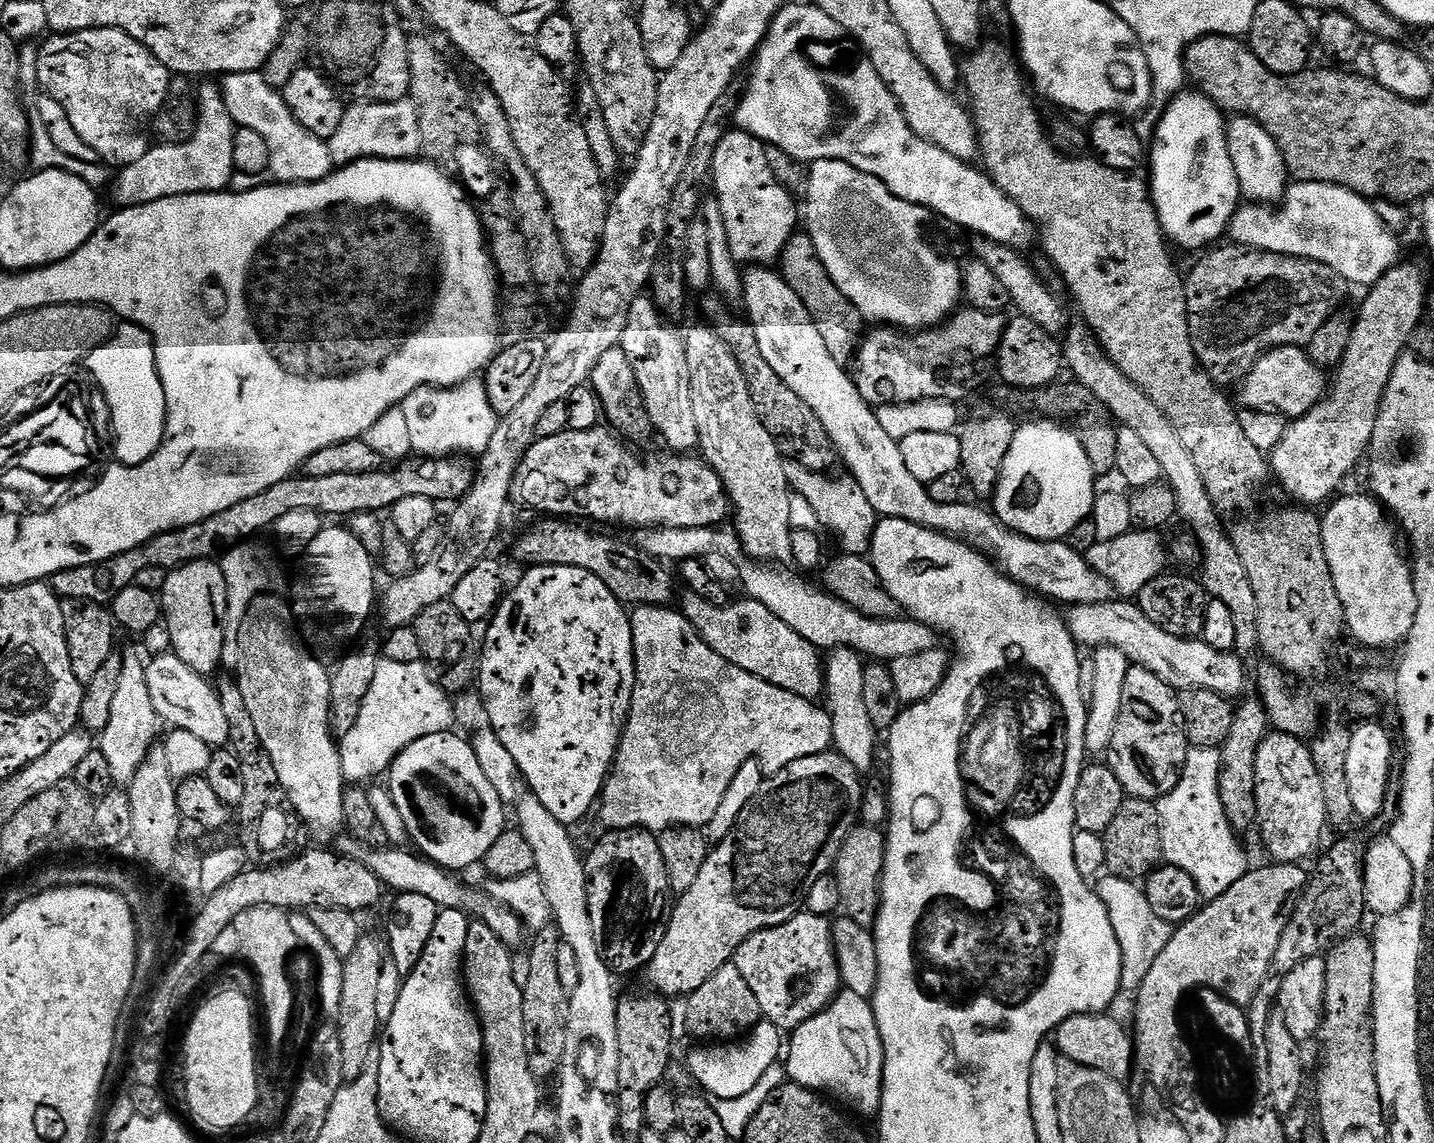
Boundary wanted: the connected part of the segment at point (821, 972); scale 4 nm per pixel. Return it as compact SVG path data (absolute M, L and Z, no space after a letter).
M806 910L785 924L756 932L736 951L736 969L746 978L746 986L758 998L760 1015L776 1028L795 1030L814 1018L842 991L836 951L832 941L833 921Z

